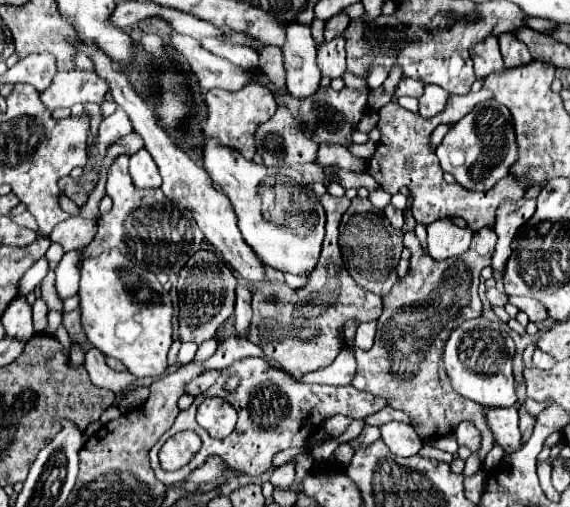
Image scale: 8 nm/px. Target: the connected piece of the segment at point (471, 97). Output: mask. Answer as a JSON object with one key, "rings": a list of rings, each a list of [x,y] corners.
{"rings":[[[483,88],[479,92],[471,92],[467,96],[451,96],[445,112],[433,118],[423,118],[419,113],[411,112],[401,107],[397,101],[389,102],[379,110],[379,124],[377,128],[381,130],[381,140],[377,144],[375,154],[365,162],[365,172],[369,172],[379,186],[385,192],[399,192],[399,188],[407,188],[413,192],[413,218],[419,224],[429,226],[435,220],[441,218],[453,218],[459,216],[467,222],[471,230],[481,230],[485,226],[495,224],[495,210],[497,206],[509,198],[509,200],[519,200],[523,198],[525,190],[517,180],[511,180],[511,176],[499,180],[491,190],[487,192],[471,192],[465,190],[461,184],[447,184],[443,178],[443,170],[439,166],[439,160],[431,148],[431,134],[439,124],[449,124],[461,120],[467,112],[471,112],[477,104],[491,100],[491,90]]]}

